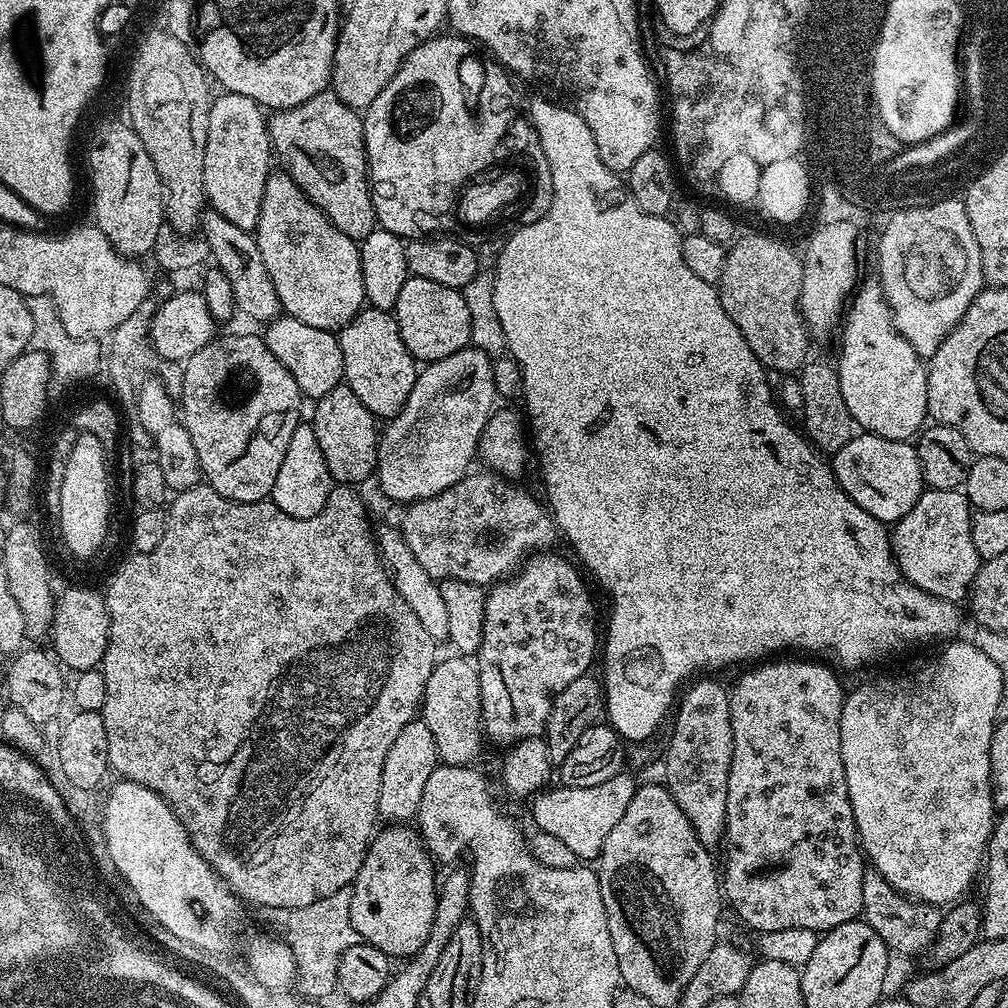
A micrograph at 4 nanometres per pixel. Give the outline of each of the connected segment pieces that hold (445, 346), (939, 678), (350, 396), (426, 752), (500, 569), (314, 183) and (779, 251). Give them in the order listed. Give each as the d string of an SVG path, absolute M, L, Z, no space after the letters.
M409 275L398 294L394 315L406 350L417 361L441 360L458 350L469 347L472 336L472 308L465 293L458 288L442 286L442 282L430 282L430 278Z
M953 639L953 644L945 643L940 653L937 654L933 660L928 660L925 664L920 664L917 668L912 668L909 672L904 672L901 676L876 676L873 680L868 680L865 684L860 684L852 693L847 693L844 696L844 709L842 710L842 718L840 719L840 749L842 750L842 762L844 763L844 769L846 770L846 786L848 787L848 793L850 794L850 806L854 810L854 822L856 823L856 834L860 841L860 846L863 855L870 861L871 867L875 871L880 872L888 882L890 886L894 886L899 892L906 897L909 897L921 904L930 904L933 906L952 906L961 899L960 896L968 887L972 884L972 879L976 876L976 871L981 871L982 865L986 860L986 853L988 851L988 841L992 839L992 829L994 827L994 821L998 816L998 809L996 807L996 801L992 799L992 767L990 766L990 742L992 741L992 732L996 729L998 723L998 717L996 711L1000 705L1000 699L1002 698L1002 672L998 670L998 666L994 666L994 662L990 662L990 658L986 658L986 654L982 654L982 650L976 648L975 643L969 642L968 644L964 640Z
M343 382L330 390L330 394L319 397L315 404L316 409L312 412L310 423L314 438L318 438L318 446L322 446L322 458L326 458L326 466L333 481L340 486L360 486L368 475L371 477L376 471L377 417L366 410L362 402L358 402L358 394L354 394L354 390L350 390Z
M422 718L410 721L402 726L402 734L394 738L394 746L390 746L390 754L386 754L386 766L382 770L382 790L378 794L377 813L392 822L395 816L415 817L420 810L422 790L426 790L426 782L430 774L438 767L438 753L434 734L430 734L430 726Z
M491 470L479 471L465 475L453 488L436 496L412 501L398 521L406 546L410 546L422 570L438 582L461 580L491 586L507 577L525 554L551 549L548 547L558 540L558 529L541 501L540 505L511 479Z
M325 90L314 94L314 98L298 106L273 111L267 117L267 121L268 139L272 142L272 150L279 163L280 160L284 163L281 164L283 171L292 177L292 181L304 191L304 195L312 203L320 207L320 211L326 214L329 222L338 226L338 230L342 230L342 234L357 242L365 240L378 225L372 189L368 182L368 155L361 113L346 106L346 102L342 102L342 98L338 98L335 92Z
M743 232L733 239L725 253L722 274L716 285L719 300L726 314L738 330L746 338L755 356L765 369L774 372L788 374L797 371L806 361L808 352L808 340L810 341L810 330L800 312L800 288L804 277L803 257L801 253L793 249L794 246L787 241L782 241L760 232Z

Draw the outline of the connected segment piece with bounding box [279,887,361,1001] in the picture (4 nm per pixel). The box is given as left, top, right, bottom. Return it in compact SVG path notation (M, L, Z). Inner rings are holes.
M351 887L330 894L330 898L322 898L318 902L310 902L310 906L290 908L279 913L280 924L284 927L282 939L293 951L296 963L296 976L299 991L305 997L323 1001L324 996L337 991L336 971L341 952L350 950L350 946L361 943L358 930L354 930L354 922L350 918Z

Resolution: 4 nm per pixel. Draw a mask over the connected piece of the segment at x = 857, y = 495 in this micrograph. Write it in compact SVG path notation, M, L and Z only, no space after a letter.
M857 434L834 453L830 467L848 497L888 526L910 514L914 502L918 502L926 490L920 459L915 447L906 440Z

